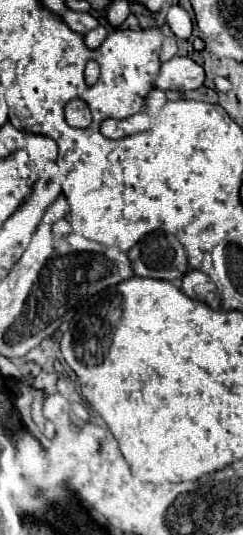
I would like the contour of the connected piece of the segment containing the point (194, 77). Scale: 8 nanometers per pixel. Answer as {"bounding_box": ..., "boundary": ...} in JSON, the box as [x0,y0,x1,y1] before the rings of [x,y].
{"bounding_box":[153,56,205,92],"boundary":[[[175,56],[161,64],[161,70],[153,82],[157,90],[181,90],[189,92],[203,84],[205,72],[203,68],[187,56]]]}

